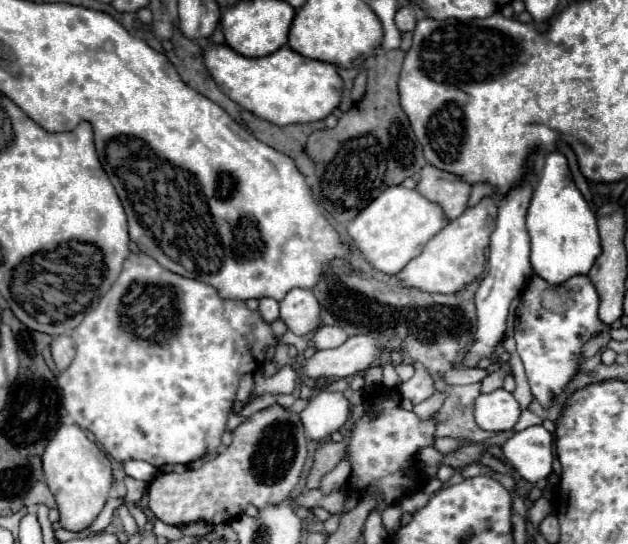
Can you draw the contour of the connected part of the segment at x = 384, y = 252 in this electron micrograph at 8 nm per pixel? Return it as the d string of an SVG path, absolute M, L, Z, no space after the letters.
M403 185L385 189L357 219L347 225L347 233L353 239L355 247L361 251L363 259L381 273L395 275L399 273L407 261L417 257L425 243L437 235L449 221L445 219L439 205L421 197L415 189L405 189Z

